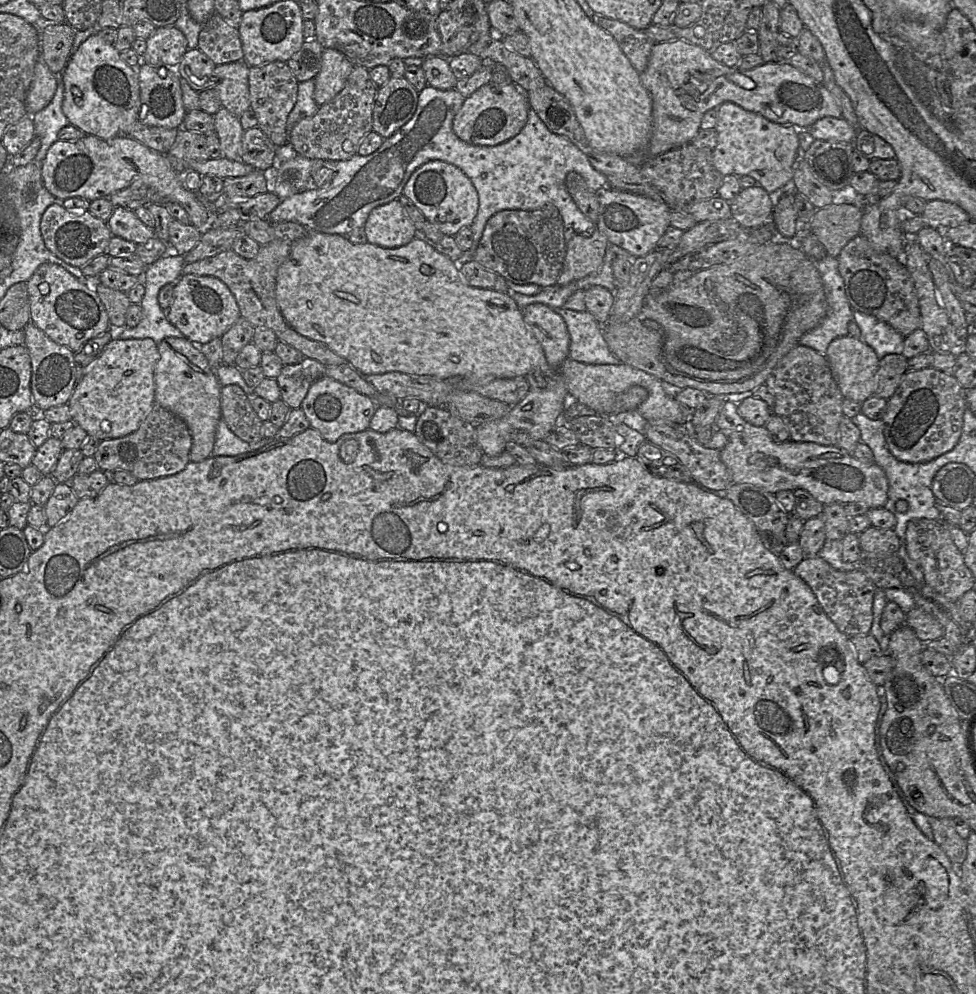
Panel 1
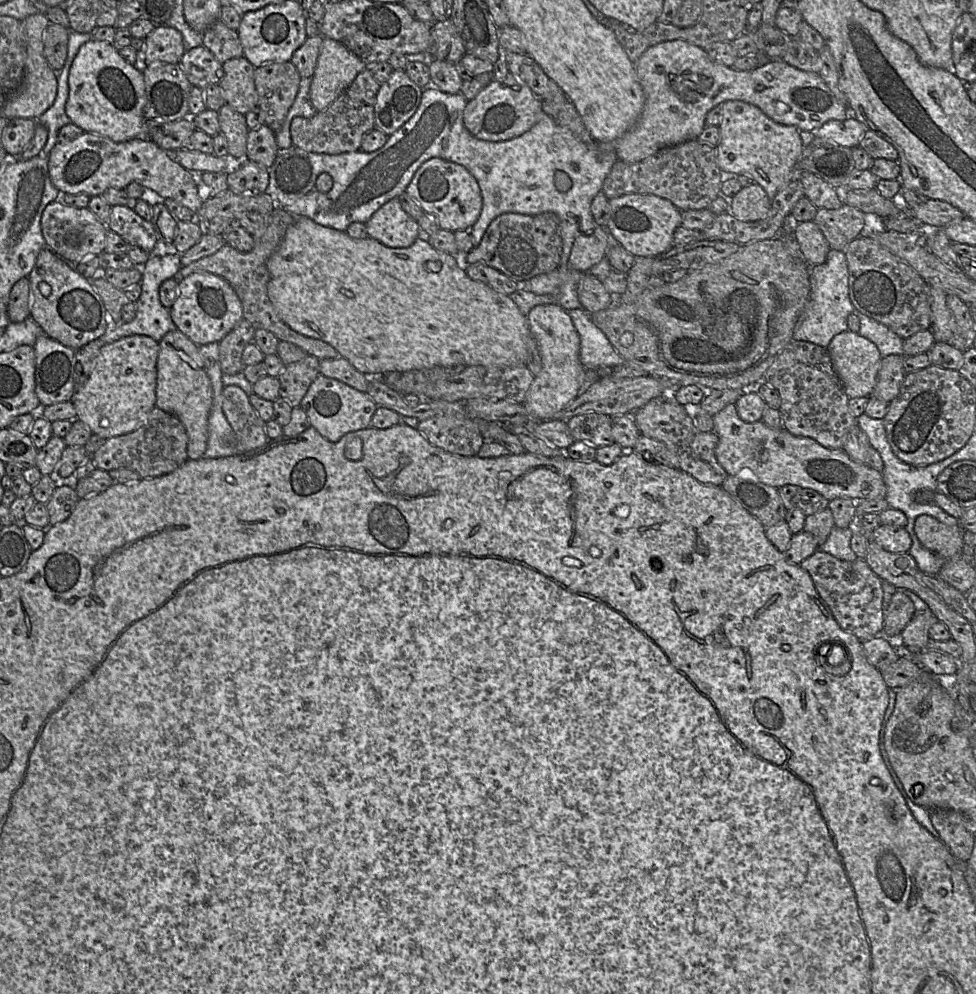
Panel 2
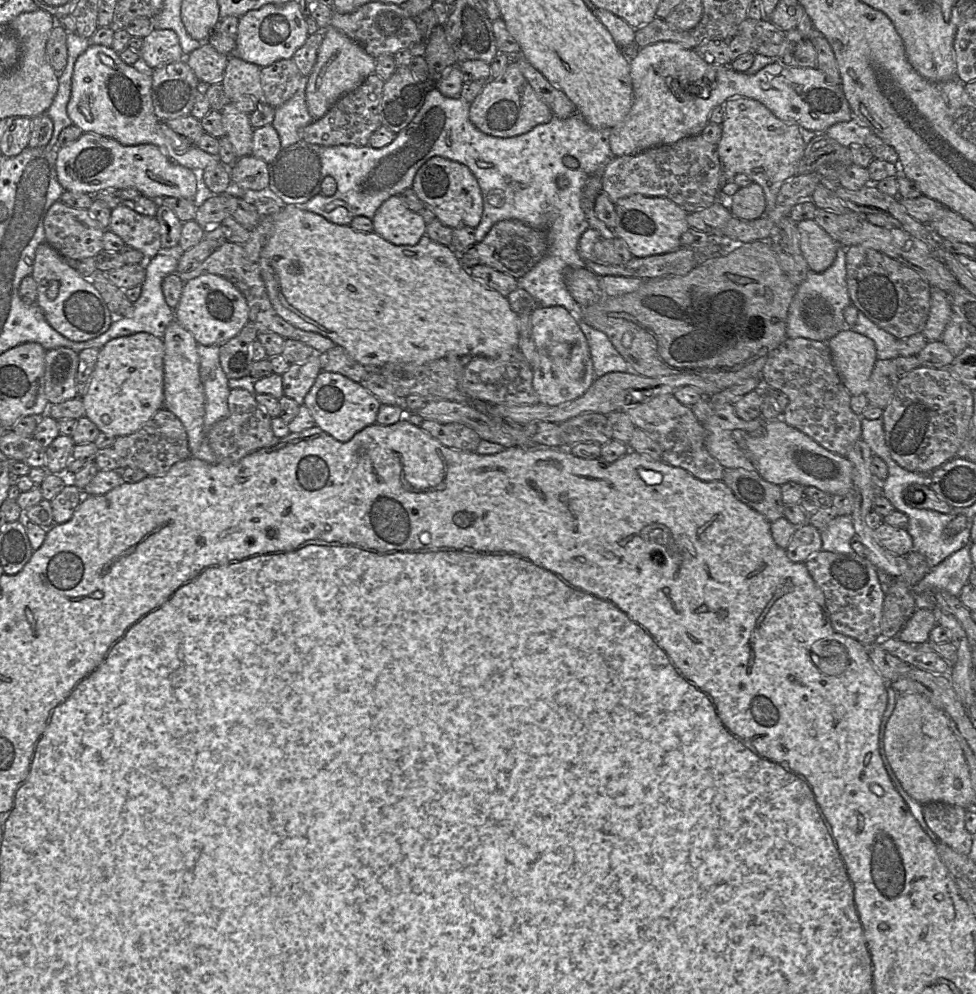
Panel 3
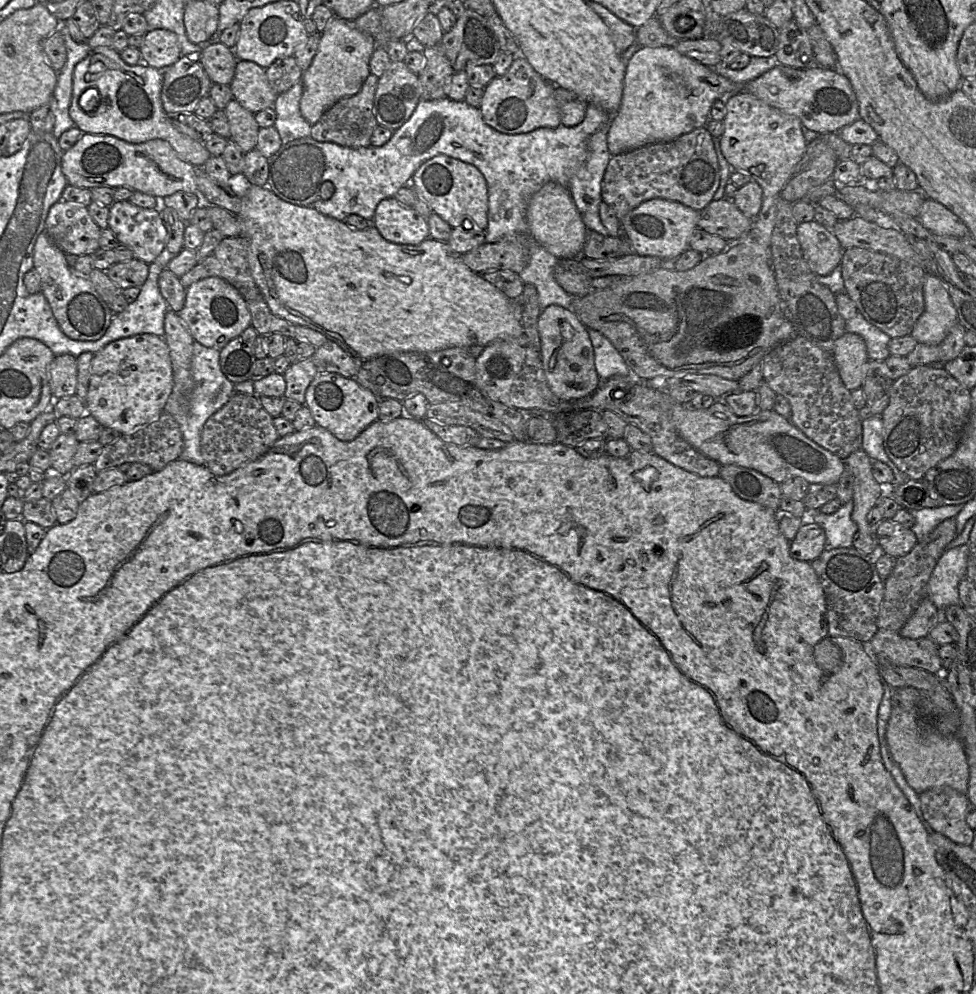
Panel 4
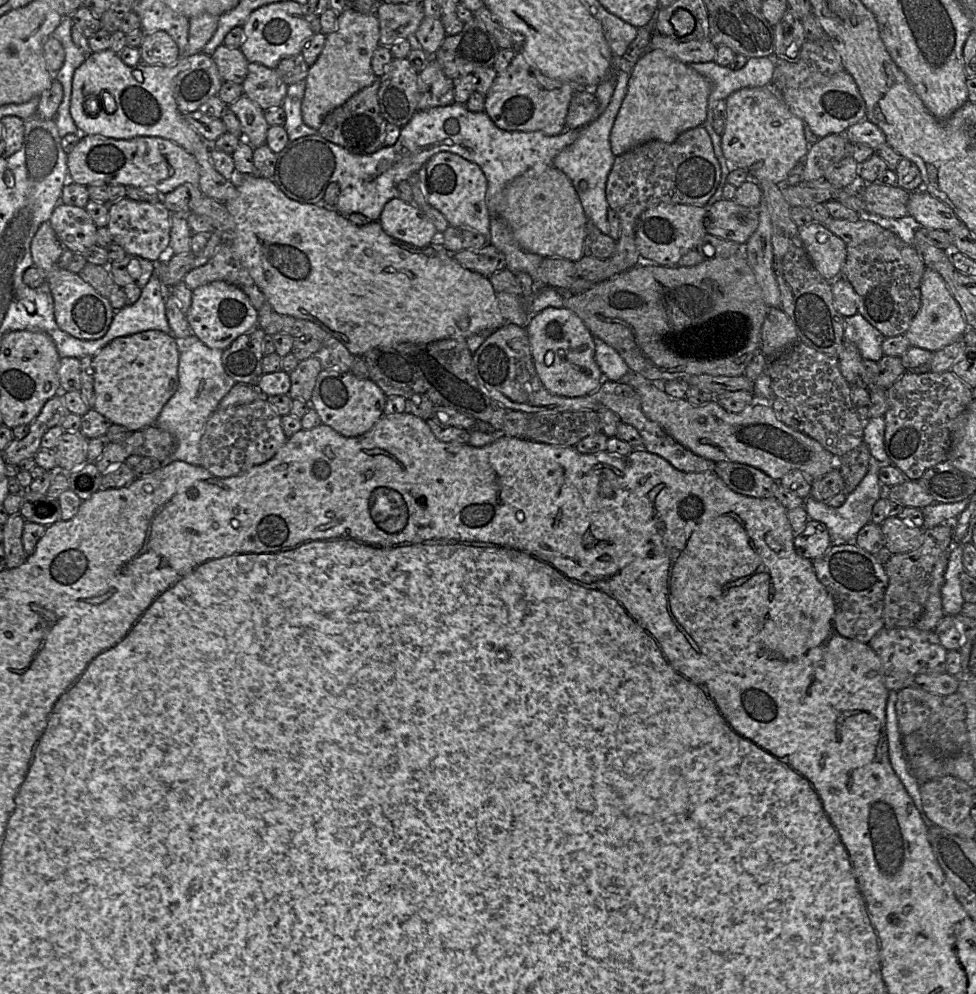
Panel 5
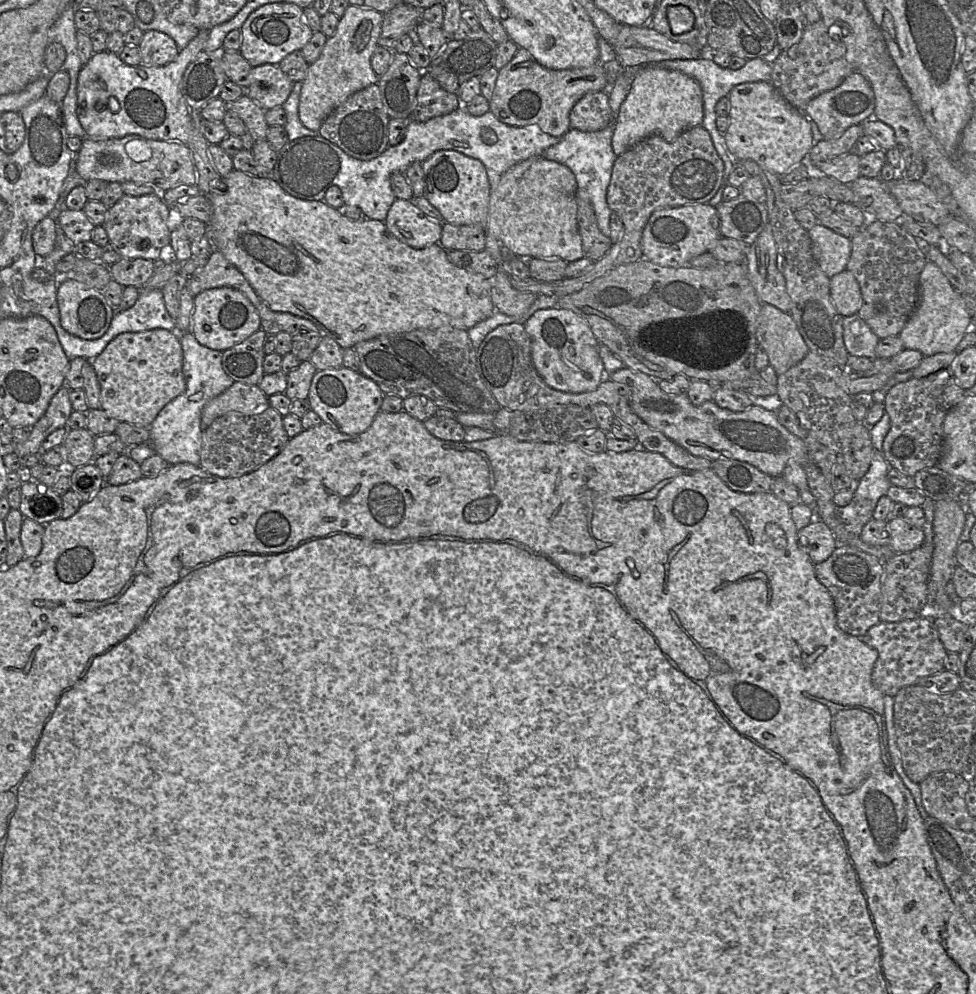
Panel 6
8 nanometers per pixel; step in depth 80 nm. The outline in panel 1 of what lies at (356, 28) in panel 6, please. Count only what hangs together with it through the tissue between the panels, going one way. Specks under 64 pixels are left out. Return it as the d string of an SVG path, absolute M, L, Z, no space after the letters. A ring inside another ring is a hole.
M323 48L320 70L315 80L314 100L321 106L331 101L345 87L354 64L341 52Z

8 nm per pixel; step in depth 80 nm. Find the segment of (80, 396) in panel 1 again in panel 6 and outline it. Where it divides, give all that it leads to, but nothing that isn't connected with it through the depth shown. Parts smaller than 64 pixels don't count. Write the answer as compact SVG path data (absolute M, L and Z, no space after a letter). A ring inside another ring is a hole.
M162 328L119 334L92 360L100 385L101 409L119 422L149 428L170 401L183 394L183 350L180 335Z

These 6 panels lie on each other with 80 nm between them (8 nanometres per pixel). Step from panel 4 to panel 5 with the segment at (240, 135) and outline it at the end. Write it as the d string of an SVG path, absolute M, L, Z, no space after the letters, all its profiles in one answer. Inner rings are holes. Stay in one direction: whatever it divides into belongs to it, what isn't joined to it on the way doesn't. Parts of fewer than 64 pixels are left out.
M245 95L227 107L237 116L245 141L254 149L266 143L270 125L264 118L265 110Z

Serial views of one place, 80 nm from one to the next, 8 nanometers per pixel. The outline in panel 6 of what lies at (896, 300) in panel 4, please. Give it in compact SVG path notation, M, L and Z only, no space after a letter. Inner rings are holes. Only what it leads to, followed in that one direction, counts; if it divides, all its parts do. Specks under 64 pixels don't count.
M879 220L861 227L851 241L851 256L846 269L855 276L861 288L863 304L858 314L879 339L899 336L917 306L920 274L927 262L923 245L895 221Z

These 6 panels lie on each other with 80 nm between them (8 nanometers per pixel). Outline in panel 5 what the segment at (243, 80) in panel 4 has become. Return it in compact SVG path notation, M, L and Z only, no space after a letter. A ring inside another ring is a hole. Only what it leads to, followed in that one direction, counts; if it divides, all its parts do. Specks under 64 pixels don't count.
M249 63L247 76L242 83L243 95L263 110L281 107L288 90L276 69L258 63Z

